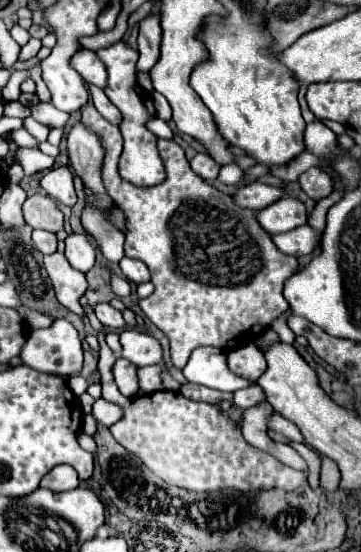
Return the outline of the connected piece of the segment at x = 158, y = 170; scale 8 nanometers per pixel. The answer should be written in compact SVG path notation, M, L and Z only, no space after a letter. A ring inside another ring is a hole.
M118 42L114 46L98 50L98 56L108 70L108 84L104 88L104 94L122 114L120 132L124 136L124 150L118 162L118 174L134 186L156 186L158 182L166 180L166 168L162 164L162 158L158 156L158 138L146 128L146 124L152 118L156 118L156 108L152 102L152 96L146 94L146 90L138 88L136 50L132 50L124 42Z

